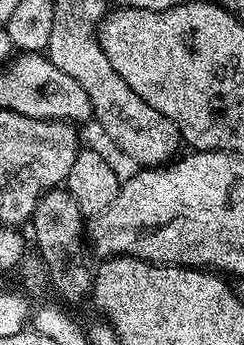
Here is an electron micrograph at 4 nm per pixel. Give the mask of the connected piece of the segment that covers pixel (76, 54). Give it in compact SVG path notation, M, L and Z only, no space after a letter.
M51 34L50 38L61 38L61 50L57 50L57 46L48 46L47 57L55 64L55 68L63 68L63 72L67 72L67 76L71 76L71 80L78 82L87 92L87 96L91 100L93 118L105 129L106 136L127 157L141 162L137 164L142 167L164 167L178 153L178 151L176 152L177 146L182 145L181 133L177 131L176 124L167 116L163 116L163 112L155 112L155 108L151 108L151 104L147 104L129 87L127 80L123 80L123 76L119 76L119 72L115 72L115 68L111 68L111 60L107 60L107 56L101 51L99 43L77 42L77 38L73 38L73 34Z

